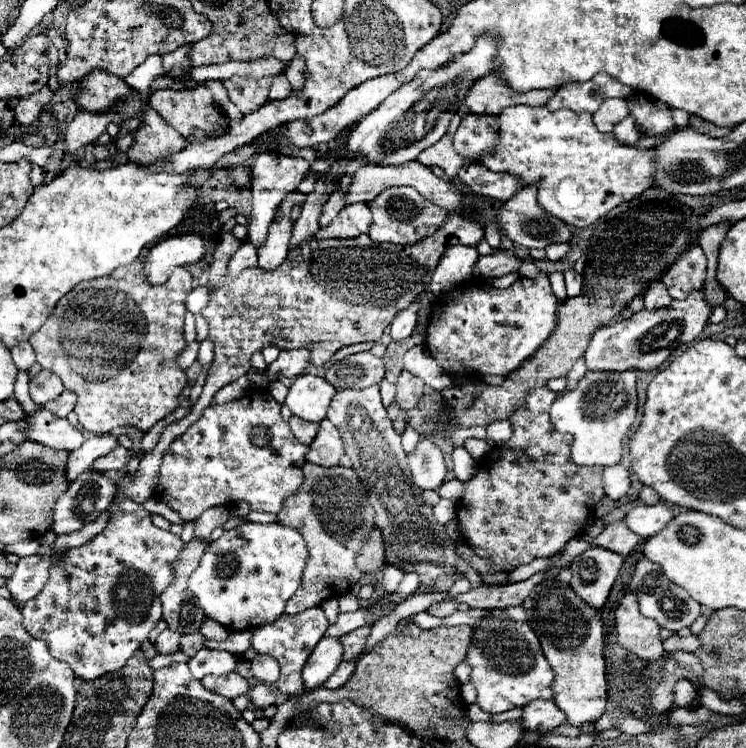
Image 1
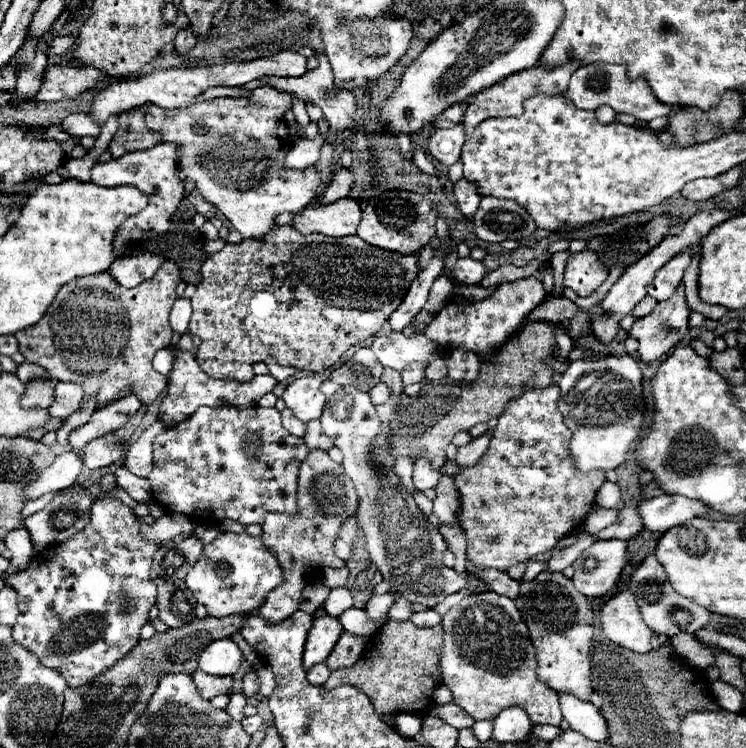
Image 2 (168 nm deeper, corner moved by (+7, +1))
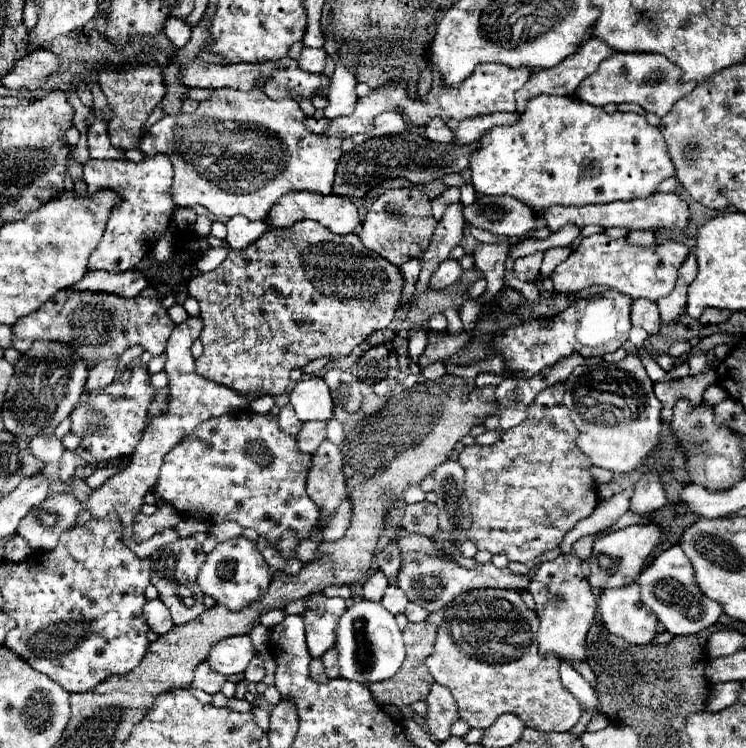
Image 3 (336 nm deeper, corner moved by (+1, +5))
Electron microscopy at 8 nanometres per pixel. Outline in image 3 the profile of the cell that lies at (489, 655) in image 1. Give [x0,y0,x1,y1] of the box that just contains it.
[425,590,581,732]

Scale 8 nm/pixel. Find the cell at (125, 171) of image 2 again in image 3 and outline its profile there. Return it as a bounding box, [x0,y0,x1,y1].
[83,156,175,270]

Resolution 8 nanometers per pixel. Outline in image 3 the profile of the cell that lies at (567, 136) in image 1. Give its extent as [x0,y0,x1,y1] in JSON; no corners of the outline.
[471,96,675,210]

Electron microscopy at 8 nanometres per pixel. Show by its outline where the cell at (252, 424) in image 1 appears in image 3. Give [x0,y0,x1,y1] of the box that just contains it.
[153,412,319,546]

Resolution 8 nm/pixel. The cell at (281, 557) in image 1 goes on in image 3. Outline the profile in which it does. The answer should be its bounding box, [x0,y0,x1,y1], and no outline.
[197,536,273,610]

